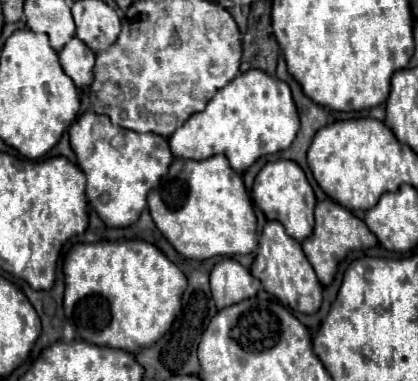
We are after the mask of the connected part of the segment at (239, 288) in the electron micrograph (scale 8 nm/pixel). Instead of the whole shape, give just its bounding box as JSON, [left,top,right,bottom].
[210,258,260,308]

